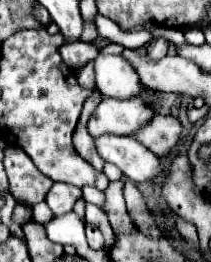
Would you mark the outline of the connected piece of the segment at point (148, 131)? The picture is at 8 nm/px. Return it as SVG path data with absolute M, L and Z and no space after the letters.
M157 114L149 120L147 126L137 130L133 136L139 140L145 148L149 148L157 156L167 156L169 150L177 144L177 138L181 134L181 124L173 116Z

